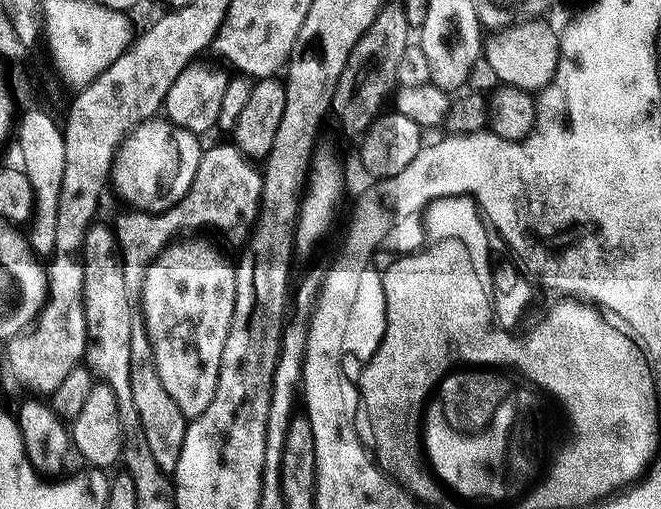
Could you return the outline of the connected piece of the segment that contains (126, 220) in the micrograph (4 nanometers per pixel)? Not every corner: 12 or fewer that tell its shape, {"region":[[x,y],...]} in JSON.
{"region":[[205,147],[166,212],[114,223],[129,293],[183,228],[247,241],[264,177],[239,148]]}

